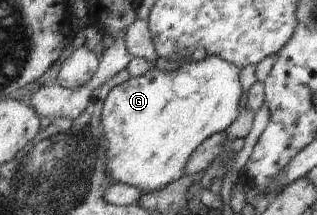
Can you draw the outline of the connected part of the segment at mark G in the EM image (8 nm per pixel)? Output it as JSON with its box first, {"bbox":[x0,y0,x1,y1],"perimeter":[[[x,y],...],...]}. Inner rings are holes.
{"bbox":[101,55,242,194],"perimeter":[[[210,55],[198,63],[188,61],[172,72],[153,67],[142,76],[129,77],[114,86],[104,100],[101,119],[106,140],[105,167],[112,183],[138,187],[142,194],[149,194],[180,179],[194,150],[213,133],[224,132],[238,117],[242,92],[240,69]]]}

